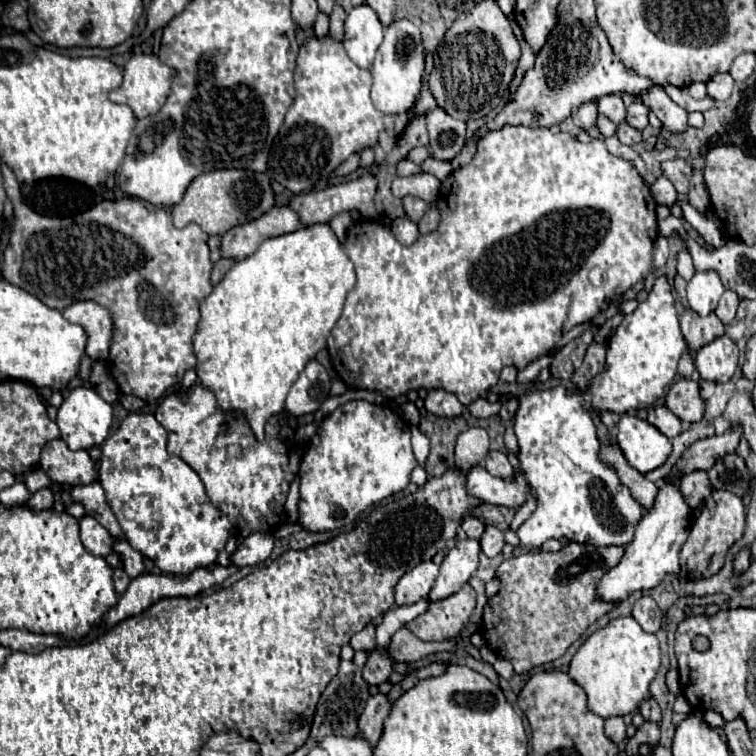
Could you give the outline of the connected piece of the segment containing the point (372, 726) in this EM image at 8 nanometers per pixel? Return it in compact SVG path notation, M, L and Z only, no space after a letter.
M371 695L359 717L359 737L363 737L369 745L375 745L383 733L383 721L389 715L389 711L391 703L385 695Z

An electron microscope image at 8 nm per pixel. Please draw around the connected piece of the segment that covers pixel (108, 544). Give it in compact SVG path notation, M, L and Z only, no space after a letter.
M89 515L81 517L79 531L81 531L81 543L91 555L105 557L113 551L113 537L101 523L97 523L97 519L93 519Z

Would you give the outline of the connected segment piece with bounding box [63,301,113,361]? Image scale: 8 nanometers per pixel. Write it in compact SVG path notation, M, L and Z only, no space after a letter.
M77 301L63 309L63 317L69 323L81 325L87 335L85 355L91 359L107 359L109 355L109 343L113 333L113 321L105 307L93 303L93 301Z

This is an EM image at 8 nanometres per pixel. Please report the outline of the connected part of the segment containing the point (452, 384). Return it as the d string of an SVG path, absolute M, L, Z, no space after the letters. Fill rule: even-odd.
M505 125L497 131L489 131L479 141L477 159L473 159L469 165L453 171L445 183L441 183L441 195L437 201L437 207L443 209L439 227L429 233L421 235L413 245L403 247L393 237L391 229L377 223L377 221L357 221L345 239L345 251L351 257L357 273L357 283L349 291L345 299L345 315L341 313L339 321L335 324L327 340L327 349L331 355L331 363L335 371L341 375L341 379L351 387L355 377L355 387L365 389L379 389L385 397L397 397L405 395L411 389L433 389L441 387L453 395L463 405L469 405L473 399L485 395L499 379L499 373L505 365L515 365L517 369L527 367L531 361L547 353L557 341L559 331L569 331L579 323L591 321L605 299L625 293L629 287L633 287L637 281L645 279L647 273L653 267L653 241L657 239L657 217L655 217L655 201L649 193L649 187L637 173L635 165L627 159L615 157L607 151L605 143L599 139L593 139L591 143L581 143L569 133L551 133L543 127L525 127L525 125ZM545 217L545 237L511 237L519 233L537 233L541 235L541 227L537 225Z

